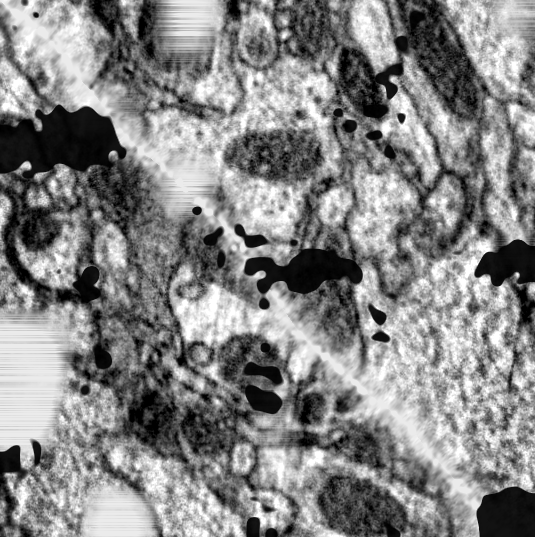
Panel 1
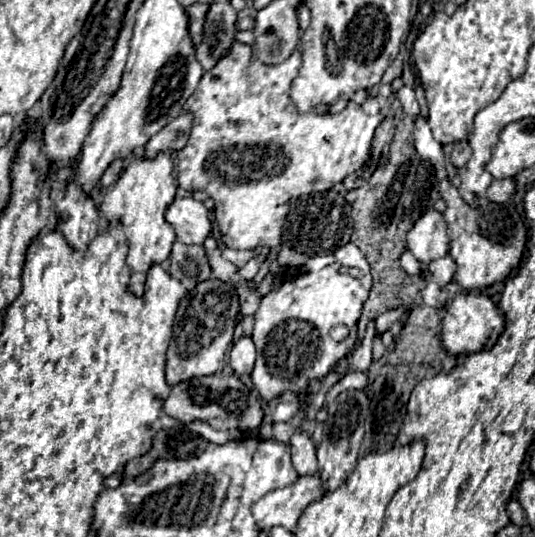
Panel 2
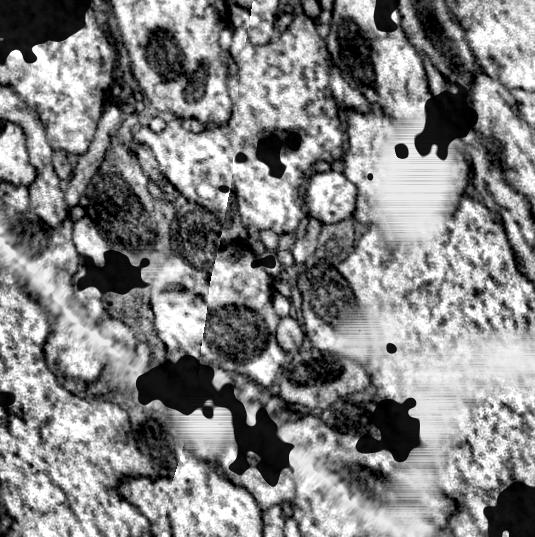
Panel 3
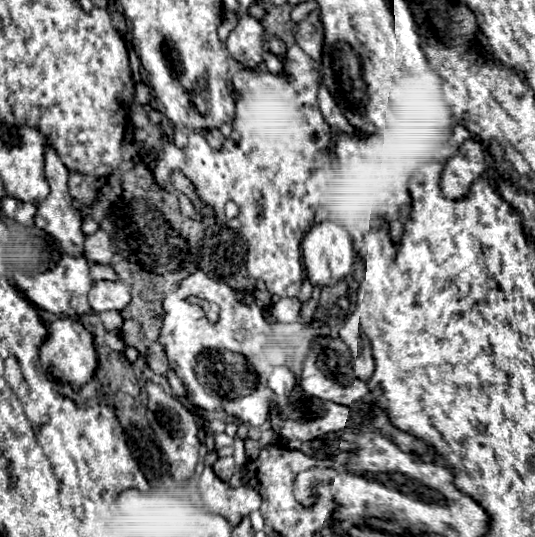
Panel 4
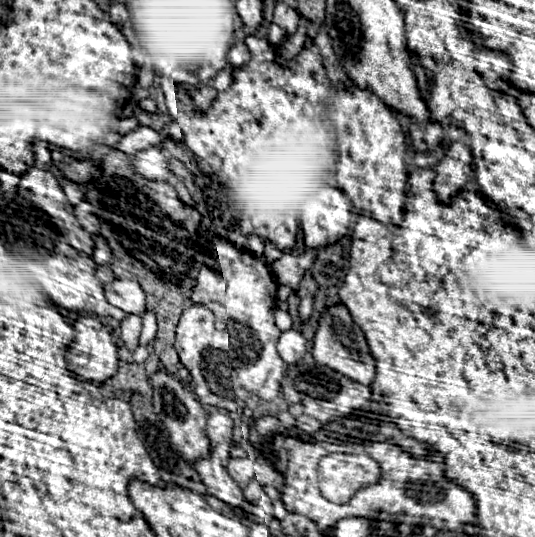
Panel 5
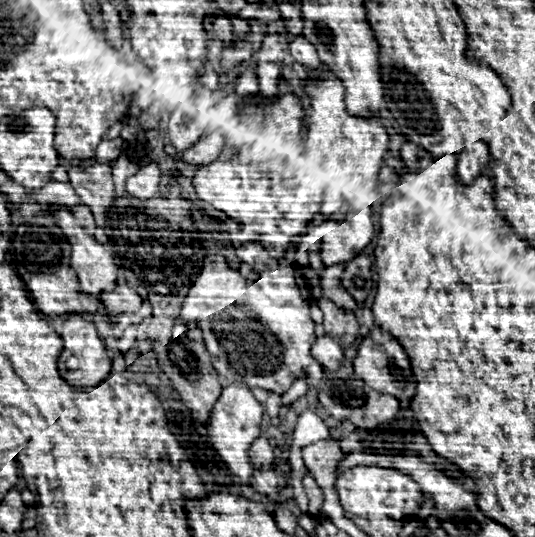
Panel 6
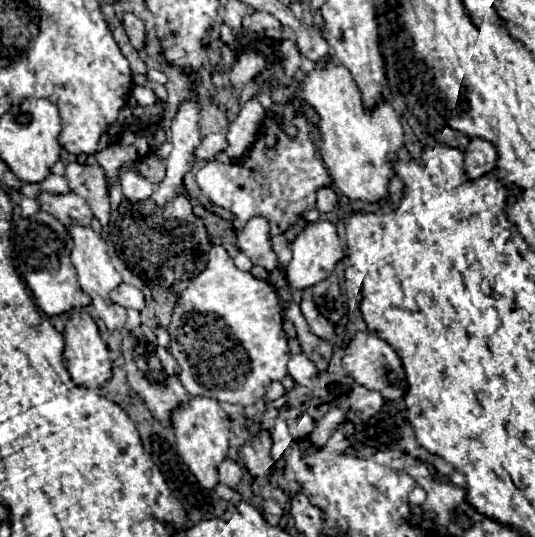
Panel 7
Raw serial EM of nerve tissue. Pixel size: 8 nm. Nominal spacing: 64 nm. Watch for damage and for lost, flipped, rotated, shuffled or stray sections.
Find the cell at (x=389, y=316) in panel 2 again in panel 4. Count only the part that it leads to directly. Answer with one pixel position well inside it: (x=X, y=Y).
(x=112, y=320)

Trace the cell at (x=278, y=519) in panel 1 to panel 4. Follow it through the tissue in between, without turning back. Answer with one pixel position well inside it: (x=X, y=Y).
(x=236, y=505)

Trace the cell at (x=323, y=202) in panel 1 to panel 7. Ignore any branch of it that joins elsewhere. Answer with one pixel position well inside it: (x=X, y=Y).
(x=317, y=251)

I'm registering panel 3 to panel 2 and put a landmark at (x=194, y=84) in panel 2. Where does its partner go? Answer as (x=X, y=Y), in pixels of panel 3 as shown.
(x=332, y=58)

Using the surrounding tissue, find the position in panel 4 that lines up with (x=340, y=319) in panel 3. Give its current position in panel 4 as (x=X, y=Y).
(x=333, y=370)

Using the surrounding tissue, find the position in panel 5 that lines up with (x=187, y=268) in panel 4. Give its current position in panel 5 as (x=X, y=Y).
(x=187, y=264)

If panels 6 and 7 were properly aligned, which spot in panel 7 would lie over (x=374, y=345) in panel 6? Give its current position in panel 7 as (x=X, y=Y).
(x=359, y=338)

